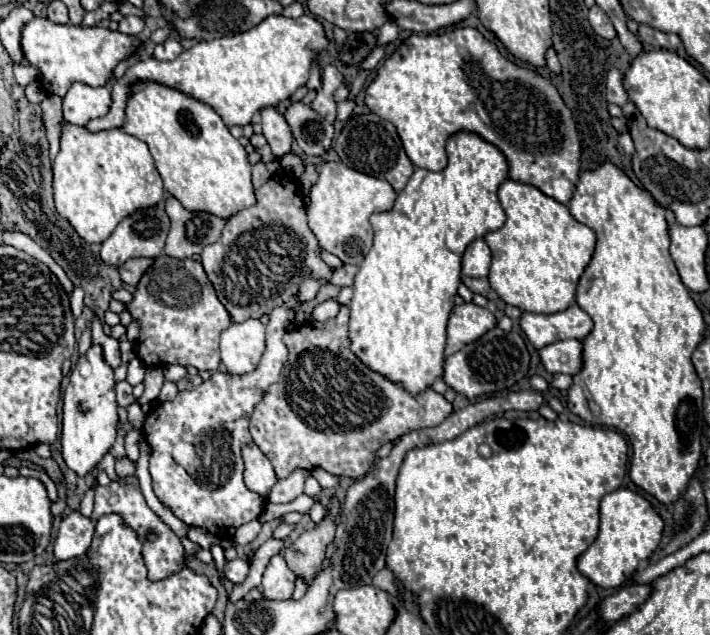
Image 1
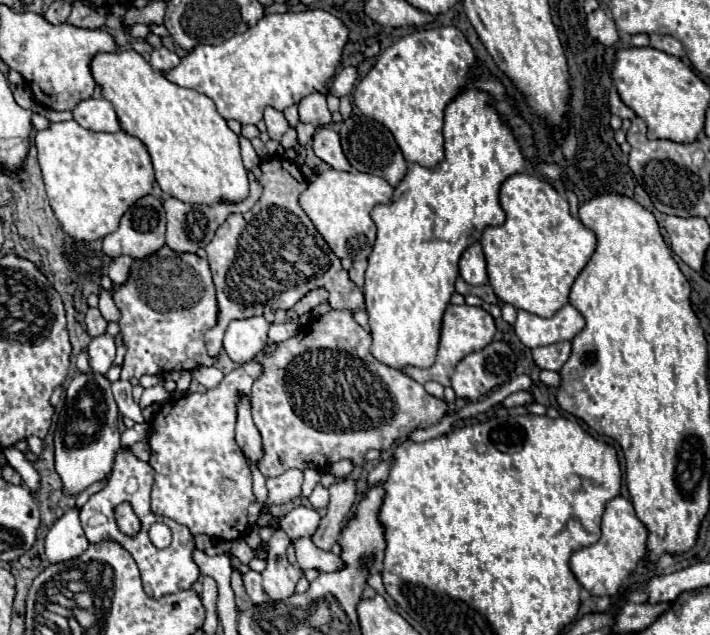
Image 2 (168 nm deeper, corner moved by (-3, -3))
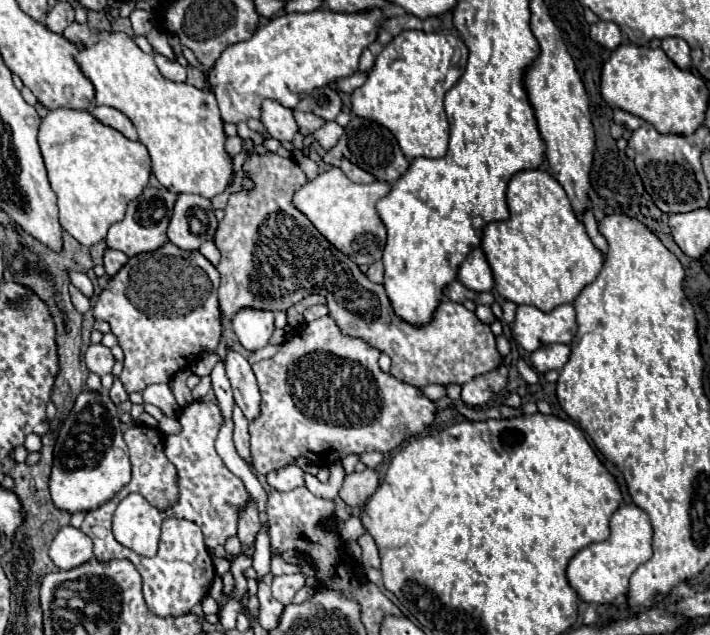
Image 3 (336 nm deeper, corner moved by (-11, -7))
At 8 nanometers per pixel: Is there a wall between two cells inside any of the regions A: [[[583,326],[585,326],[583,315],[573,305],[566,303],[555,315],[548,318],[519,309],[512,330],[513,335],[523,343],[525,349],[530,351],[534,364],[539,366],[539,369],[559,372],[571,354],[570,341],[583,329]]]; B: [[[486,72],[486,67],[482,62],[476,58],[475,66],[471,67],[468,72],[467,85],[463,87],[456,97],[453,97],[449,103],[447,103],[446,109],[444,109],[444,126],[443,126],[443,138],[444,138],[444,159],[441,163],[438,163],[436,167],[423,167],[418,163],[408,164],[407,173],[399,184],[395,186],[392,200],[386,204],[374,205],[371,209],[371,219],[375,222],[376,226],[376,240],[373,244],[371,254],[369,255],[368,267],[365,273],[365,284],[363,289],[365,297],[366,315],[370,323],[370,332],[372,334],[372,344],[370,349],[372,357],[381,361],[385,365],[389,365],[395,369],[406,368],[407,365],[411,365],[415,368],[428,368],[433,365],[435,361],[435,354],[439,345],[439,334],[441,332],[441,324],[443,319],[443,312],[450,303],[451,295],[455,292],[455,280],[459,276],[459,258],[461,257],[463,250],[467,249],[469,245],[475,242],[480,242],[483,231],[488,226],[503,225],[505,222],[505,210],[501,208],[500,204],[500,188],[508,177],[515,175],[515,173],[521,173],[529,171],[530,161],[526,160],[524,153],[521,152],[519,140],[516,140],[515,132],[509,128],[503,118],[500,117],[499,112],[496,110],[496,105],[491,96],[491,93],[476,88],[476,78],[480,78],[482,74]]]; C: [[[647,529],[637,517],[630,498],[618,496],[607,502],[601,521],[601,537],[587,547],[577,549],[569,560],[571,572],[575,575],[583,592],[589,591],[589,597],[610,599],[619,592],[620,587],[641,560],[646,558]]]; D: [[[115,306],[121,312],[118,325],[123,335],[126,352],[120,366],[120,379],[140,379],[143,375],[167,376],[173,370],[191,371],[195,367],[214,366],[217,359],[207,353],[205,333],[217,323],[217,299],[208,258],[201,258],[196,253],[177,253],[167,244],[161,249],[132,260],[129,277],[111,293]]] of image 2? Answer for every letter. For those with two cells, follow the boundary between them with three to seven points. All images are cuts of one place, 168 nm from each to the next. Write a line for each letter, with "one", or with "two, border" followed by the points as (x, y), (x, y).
A: two, border (569, 342), (567, 340), (558, 340), (551, 344), (534, 346), (529, 350)
B: one
C: one
D: one

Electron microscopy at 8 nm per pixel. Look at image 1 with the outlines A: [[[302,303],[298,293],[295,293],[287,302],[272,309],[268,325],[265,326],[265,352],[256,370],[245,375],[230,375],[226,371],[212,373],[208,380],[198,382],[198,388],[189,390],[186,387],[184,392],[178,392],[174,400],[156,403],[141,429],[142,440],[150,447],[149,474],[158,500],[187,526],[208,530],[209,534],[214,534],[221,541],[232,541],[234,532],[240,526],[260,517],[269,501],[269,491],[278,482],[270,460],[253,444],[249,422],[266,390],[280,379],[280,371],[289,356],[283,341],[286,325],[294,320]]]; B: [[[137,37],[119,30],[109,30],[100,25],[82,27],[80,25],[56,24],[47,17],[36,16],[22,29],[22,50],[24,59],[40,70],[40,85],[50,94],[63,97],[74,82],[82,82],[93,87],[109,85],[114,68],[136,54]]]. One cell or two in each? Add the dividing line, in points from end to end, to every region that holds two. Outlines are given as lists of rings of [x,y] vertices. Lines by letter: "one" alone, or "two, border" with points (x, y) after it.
A: two, border (252, 443), (249, 442), (241, 450), (244, 465), (242, 472), (243, 482), (266, 501)
B: one

